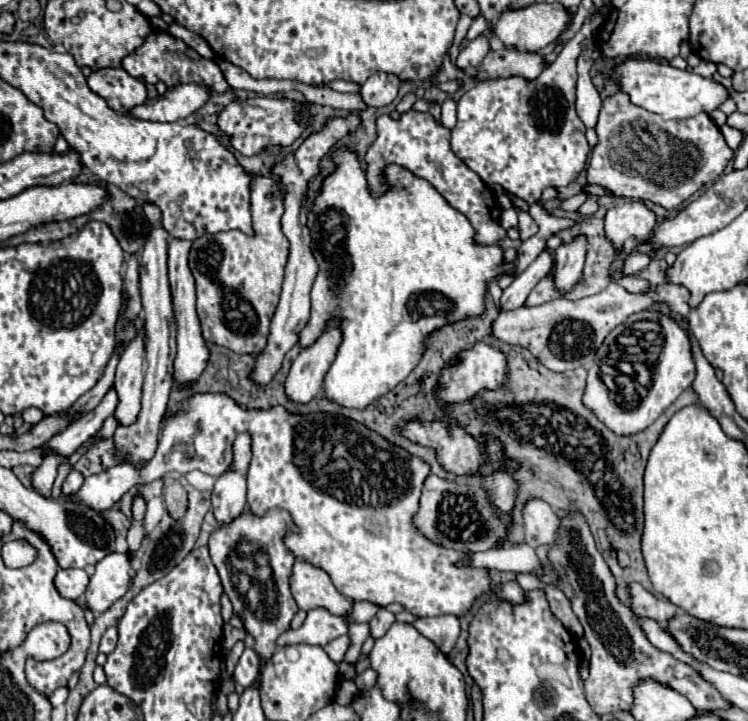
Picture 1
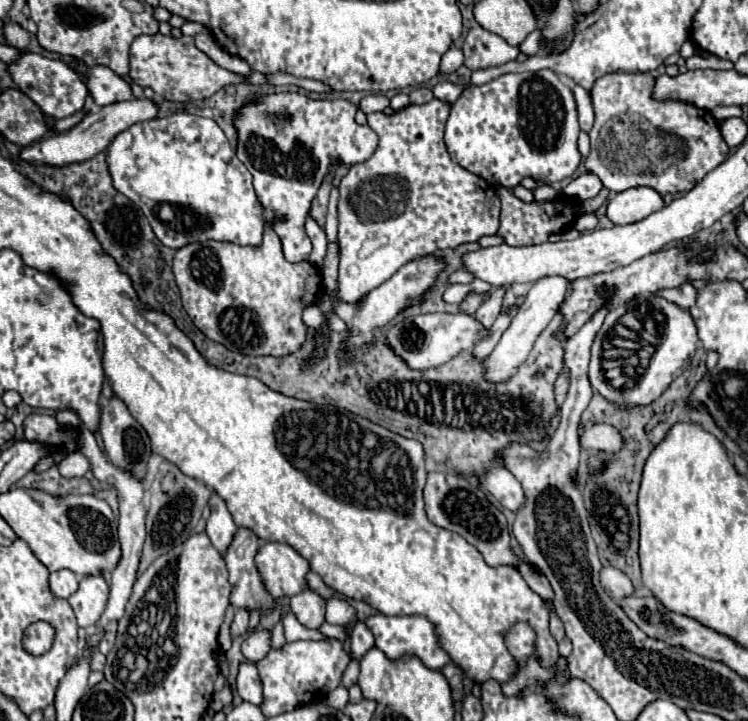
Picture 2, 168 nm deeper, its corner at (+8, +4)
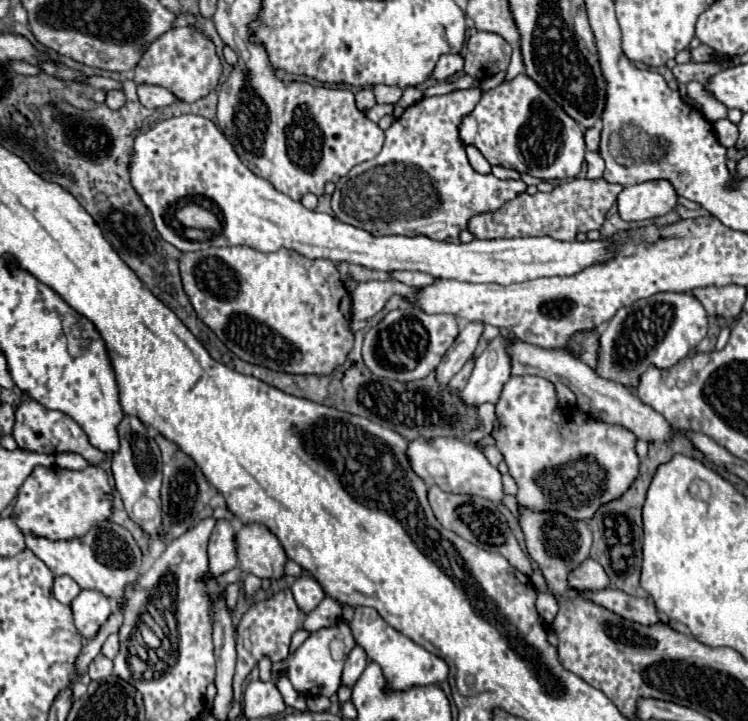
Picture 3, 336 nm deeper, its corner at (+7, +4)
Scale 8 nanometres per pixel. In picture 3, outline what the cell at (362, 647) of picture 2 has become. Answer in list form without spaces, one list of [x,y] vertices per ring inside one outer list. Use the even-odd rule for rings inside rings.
[[[354,645],[354,649],[348,653],[348,659],[346,659],[346,665],[344,665],[342,685],[352,687],[358,681],[358,677],[362,675],[362,671],[366,669],[366,665],[368,665],[366,651],[360,645]]]

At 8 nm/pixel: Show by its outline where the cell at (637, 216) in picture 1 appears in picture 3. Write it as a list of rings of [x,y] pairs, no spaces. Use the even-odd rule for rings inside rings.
[[[646,181],[624,187],[618,195],[618,213],[624,221],[644,221],[666,215],[676,205],[676,191],[668,181]]]

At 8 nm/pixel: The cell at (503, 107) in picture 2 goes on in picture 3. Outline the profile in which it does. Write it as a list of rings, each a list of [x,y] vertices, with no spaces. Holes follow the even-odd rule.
[[[520,73],[512,81],[504,81],[482,95],[474,111],[470,111],[460,123],[460,141],[464,147],[474,145],[490,165],[510,167],[518,173],[528,173],[544,181],[574,179],[582,169],[586,151],[580,125],[526,73]]]

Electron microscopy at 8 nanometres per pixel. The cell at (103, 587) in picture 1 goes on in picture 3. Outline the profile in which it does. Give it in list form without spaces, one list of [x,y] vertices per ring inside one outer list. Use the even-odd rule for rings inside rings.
[[[82,589],[80,591],[80,595],[70,603],[70,607],[72,607],[72,611],[74,611],[74,625],[76,625],[76,629],[86,637],[86,639],[92,639],[94,635],[96,635],[96,629],[108,619],[108,615],[112,613],[112,601],[106,597],[106,595],[102,595],[100,591],[96,591],[96,589]]]

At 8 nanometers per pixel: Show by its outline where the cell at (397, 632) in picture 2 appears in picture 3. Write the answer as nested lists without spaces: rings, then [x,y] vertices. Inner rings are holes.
[[[356,607],[350,629],[356,643],[364,647],[368,659],[382,667],[390,689],[404,691],[416,685],[440,685],[448,677],[448,665],[444,659],[426,651],[424,647],[414,643],[410,637],[398,633],[372,607]]]

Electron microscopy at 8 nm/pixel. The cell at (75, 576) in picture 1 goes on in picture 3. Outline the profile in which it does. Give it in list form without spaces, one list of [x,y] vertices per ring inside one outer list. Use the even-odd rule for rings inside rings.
[[[62,575],[62,577],[56,577],[54,579],[54,597],[60,601],[60,603],[70,603],[78,593],[80,593],[80,585],[68,577],[68,575]]]

